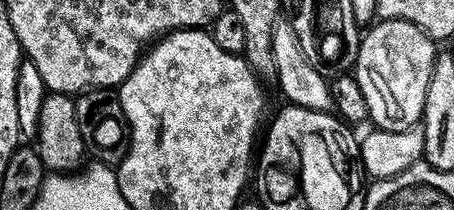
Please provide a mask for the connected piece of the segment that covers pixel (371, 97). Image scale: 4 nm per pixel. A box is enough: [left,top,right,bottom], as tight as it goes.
[353,20,437,132]

